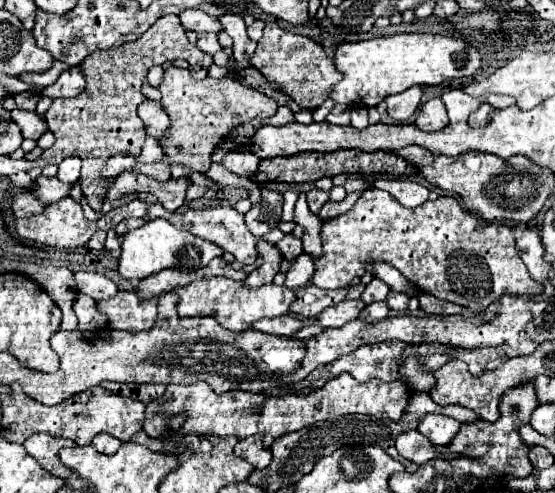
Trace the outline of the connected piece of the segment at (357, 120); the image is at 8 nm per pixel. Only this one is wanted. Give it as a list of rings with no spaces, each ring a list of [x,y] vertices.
[[[362,105],[352,107],[350,117],[352,117],[352,125],[354,125],[356,129],[364,129],[364,127],[368,125],[368,113],[366,113],[366,107],[362,107]]]

